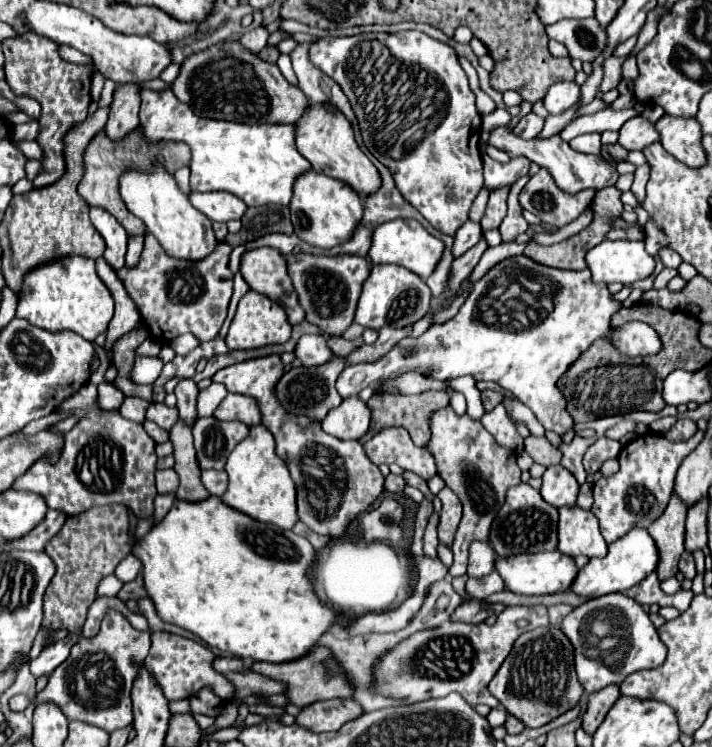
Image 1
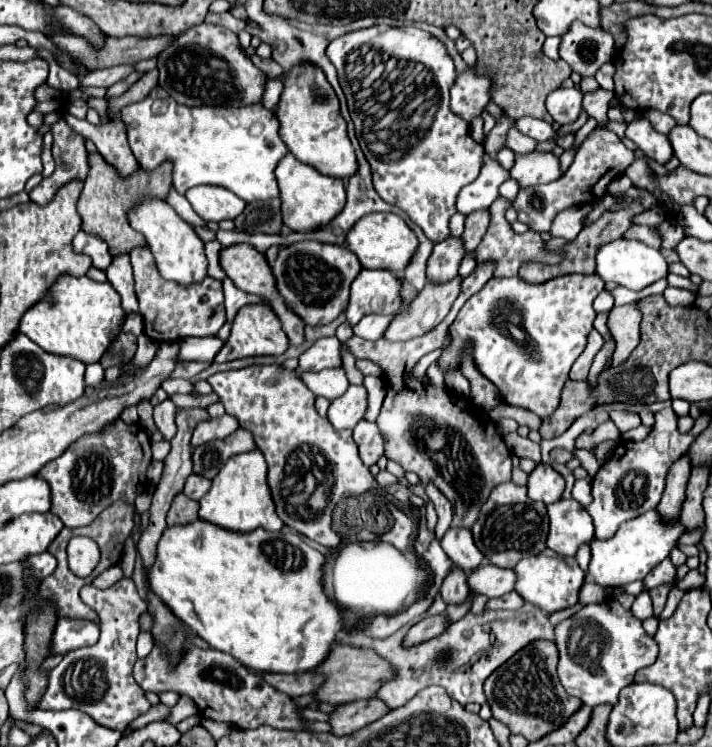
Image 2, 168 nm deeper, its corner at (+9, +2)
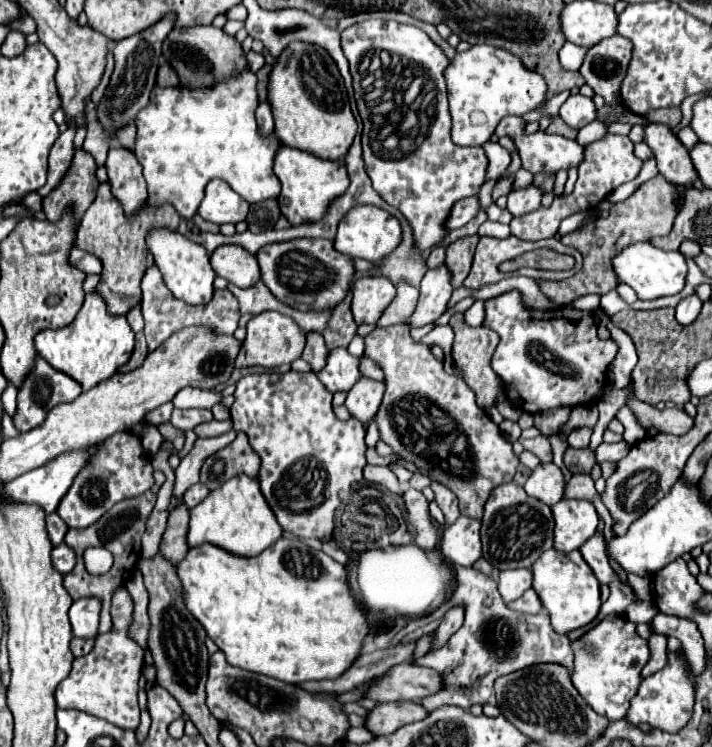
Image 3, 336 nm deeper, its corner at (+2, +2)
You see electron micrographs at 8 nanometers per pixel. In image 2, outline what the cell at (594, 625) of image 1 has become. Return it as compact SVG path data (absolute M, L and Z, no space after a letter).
M617 600L587 604L557 624L555 644L559 648L559 680L563 688L591 708L605 702L615 704L621 688L633 682L635 672L651 666L659 654L659 646L643 630L643 622Z

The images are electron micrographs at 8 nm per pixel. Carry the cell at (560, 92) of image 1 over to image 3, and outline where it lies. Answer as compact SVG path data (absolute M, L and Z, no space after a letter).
M572 94L572 96L562 104L562 108L560 108L560 118L562 118L568 126L580 130L582 126L586 126L586 124L590 124L590 122L596 120L596 106L594 106L592 98L586 98L586 96L582 96L582 94Z

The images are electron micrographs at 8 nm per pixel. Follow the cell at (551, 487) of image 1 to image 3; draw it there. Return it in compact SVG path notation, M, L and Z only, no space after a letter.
M538 464L530 478L524 484L528 496L542 500L548 506L554 506L558 500L564 498L564 474L556 464Z

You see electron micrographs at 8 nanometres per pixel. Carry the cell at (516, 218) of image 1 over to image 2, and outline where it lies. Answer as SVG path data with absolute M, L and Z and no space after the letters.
M499 196L493 206L489 206L491 210L491 224L489 224L489 230L487 234L483 236L481 244L477 246L477 262L483 262L483 260L495 260L497 262L497 268L495 268L495 276L517 276L517 270L519 270L519 264L523 260L537 260L537 262L547 262L547 252L543 250L543 240L541 235L529 230L522 234L513 232L509 220L505 218L505 212L507 208L511 206L511 200Z

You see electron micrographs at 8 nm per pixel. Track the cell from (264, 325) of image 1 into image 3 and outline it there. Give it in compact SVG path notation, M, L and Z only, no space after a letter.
M262 312L248 322L248 334L236 358L236 368L248 368L248 366L276 368L282 364L292 364L302 356L304 344L306 334L290 316L284 316L280 312Z

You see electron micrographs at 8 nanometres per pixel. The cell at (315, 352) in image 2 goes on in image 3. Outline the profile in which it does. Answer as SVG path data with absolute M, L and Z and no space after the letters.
M336 348L328 356L328 364L318 374L320 382L332 392L348 392L360 378L358 358L352 356L346 348Z

